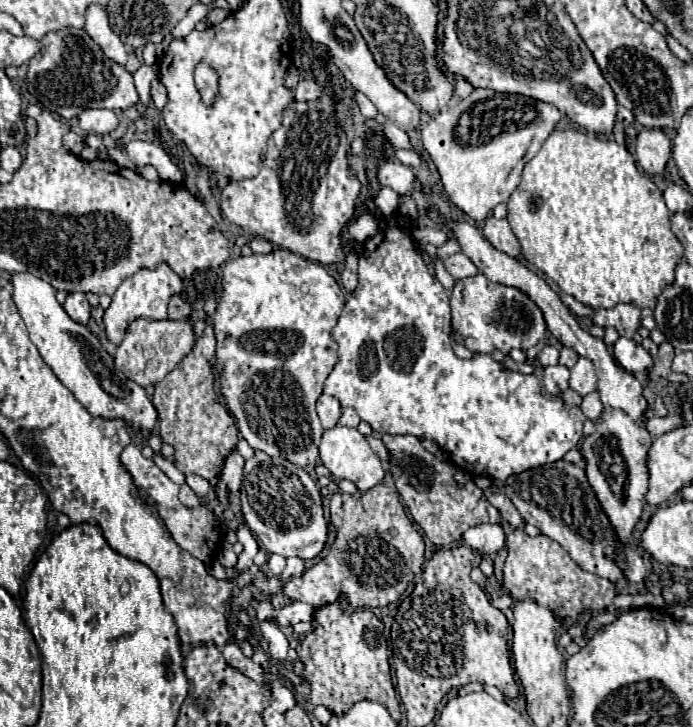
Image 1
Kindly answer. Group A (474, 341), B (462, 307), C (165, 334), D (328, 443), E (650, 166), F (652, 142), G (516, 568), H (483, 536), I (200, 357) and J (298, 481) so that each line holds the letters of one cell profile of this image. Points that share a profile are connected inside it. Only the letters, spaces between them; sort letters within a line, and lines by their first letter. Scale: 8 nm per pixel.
A B
C
D
E F
G
H
I
J

